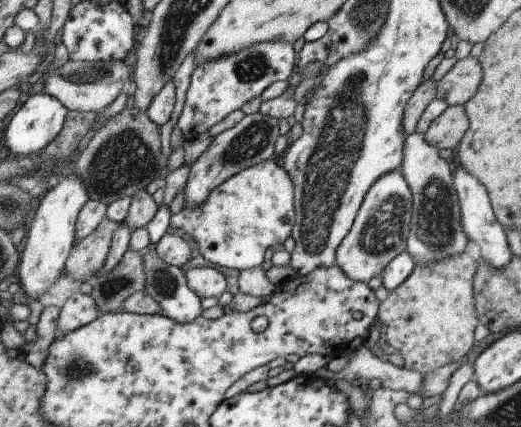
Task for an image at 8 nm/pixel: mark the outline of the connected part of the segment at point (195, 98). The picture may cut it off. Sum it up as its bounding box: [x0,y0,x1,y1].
[176,42,294,141]

